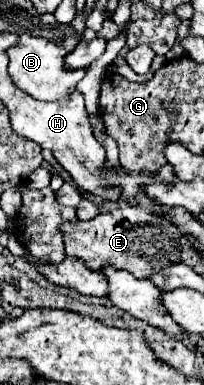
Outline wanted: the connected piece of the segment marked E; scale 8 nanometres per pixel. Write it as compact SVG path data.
M133 205L119 207L111 213L99 213L91 221L65 223L61 225L61 233L65 253L83 259L93 271L101 271L103 263L111 263L117 269L133 273L137 279L149 279L151 273L181 261L181 231L173 223L155 221L155 215Z

